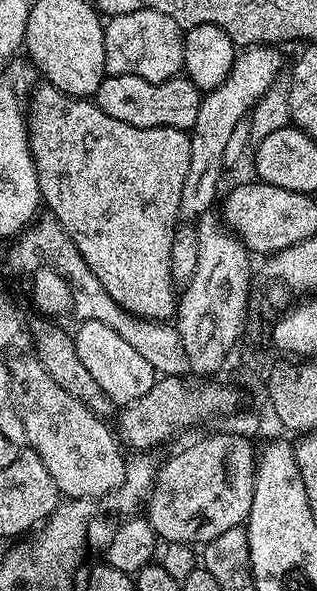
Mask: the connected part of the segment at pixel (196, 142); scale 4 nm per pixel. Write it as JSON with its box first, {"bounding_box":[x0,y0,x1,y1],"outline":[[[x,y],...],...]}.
{"bounding_box":[179,45,283,221],"outline":[[[267,45],[265,47],[247,47],[239,50],[234,56],[234,64],[228,73],[226,80],[216,89],[205,92],[200,105],[200,113],[196,113],[196,125],[190,128],[190,161],[188,163],[188,177],[184,177],[184,190],[180,193],[179,216],[186,221],[197,221],[211,210],[210,207],[219,202],[220,191],[218,195],[218,186],[222,183],[222,170],[227,166],[224,161],[224,148],[232,138],[232,129],[240,125],[242,119],[247,118],[260,101],[262,95],[268,92],[268,89],[283,74],[282,55],[277,46]]]}

